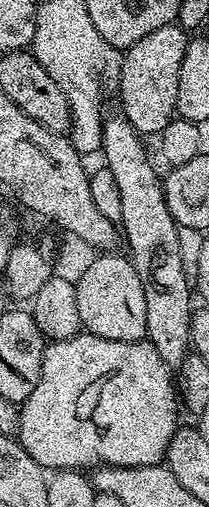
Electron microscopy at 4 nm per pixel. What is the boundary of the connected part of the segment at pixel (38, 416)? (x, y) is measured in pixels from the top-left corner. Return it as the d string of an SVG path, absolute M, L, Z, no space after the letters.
M81 331L73 339L52 341L44 348L41 379L19 411L17 440L44 471L94 471L100 465L149 467L166 458L169 443L181 425L179 413L172 366L157 355L150 341L110 341Z

